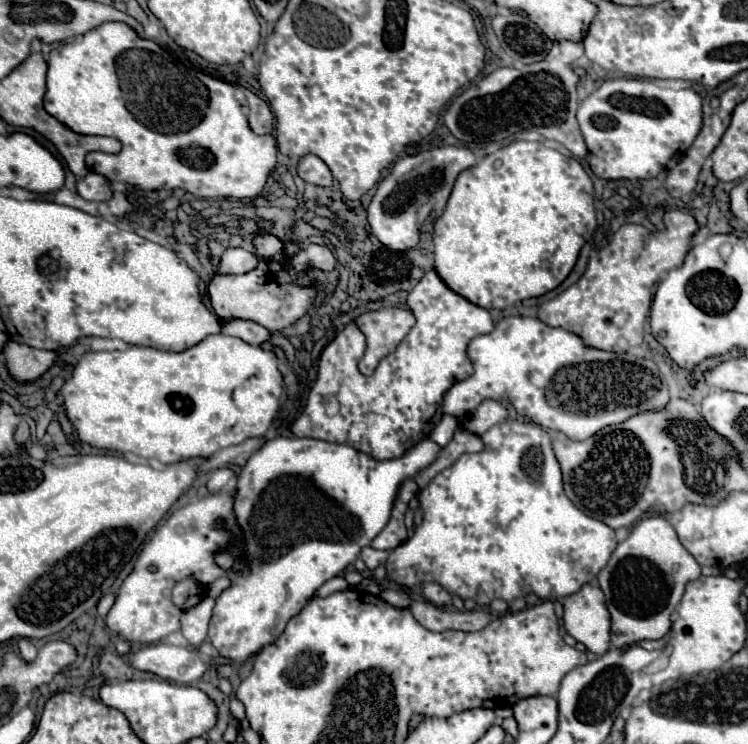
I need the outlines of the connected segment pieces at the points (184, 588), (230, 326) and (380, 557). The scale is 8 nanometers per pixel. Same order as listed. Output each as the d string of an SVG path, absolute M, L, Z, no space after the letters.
M188 578L188 580L182 580L180 584L176 584L176 588L174 588L174 592L172 592L172 600L174 600L174 604L176 604L178 608L182 608L182 610L194 606L194 604L186 604L186 592L188 592L190 588L200 590L200 586L196 586L196 582L194 582L192 578Z
M232 320L222 326L222 332L228 336L242 338L244 342L248 342L252 346L260 346L270 338L270 332L264 326L260 326L256 322L248 322L248 320Z
M366 546L366 548L362 548L362 552L360 552L360 558L366 562L366 566L368 566L370 570L374 570L376 566L384 564L384 560L388 558L388 552L386 552L386 550L376 550L376 548L370 548L370 546Z

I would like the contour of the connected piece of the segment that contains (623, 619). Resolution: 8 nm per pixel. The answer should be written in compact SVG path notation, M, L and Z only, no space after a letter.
M662 516L640 520L598 574L612 614L612 646L626 648L642 640L662 638L670 628L670 614L676 610L686 584L696 578L700 578L700 564L680 544L670 522Z

